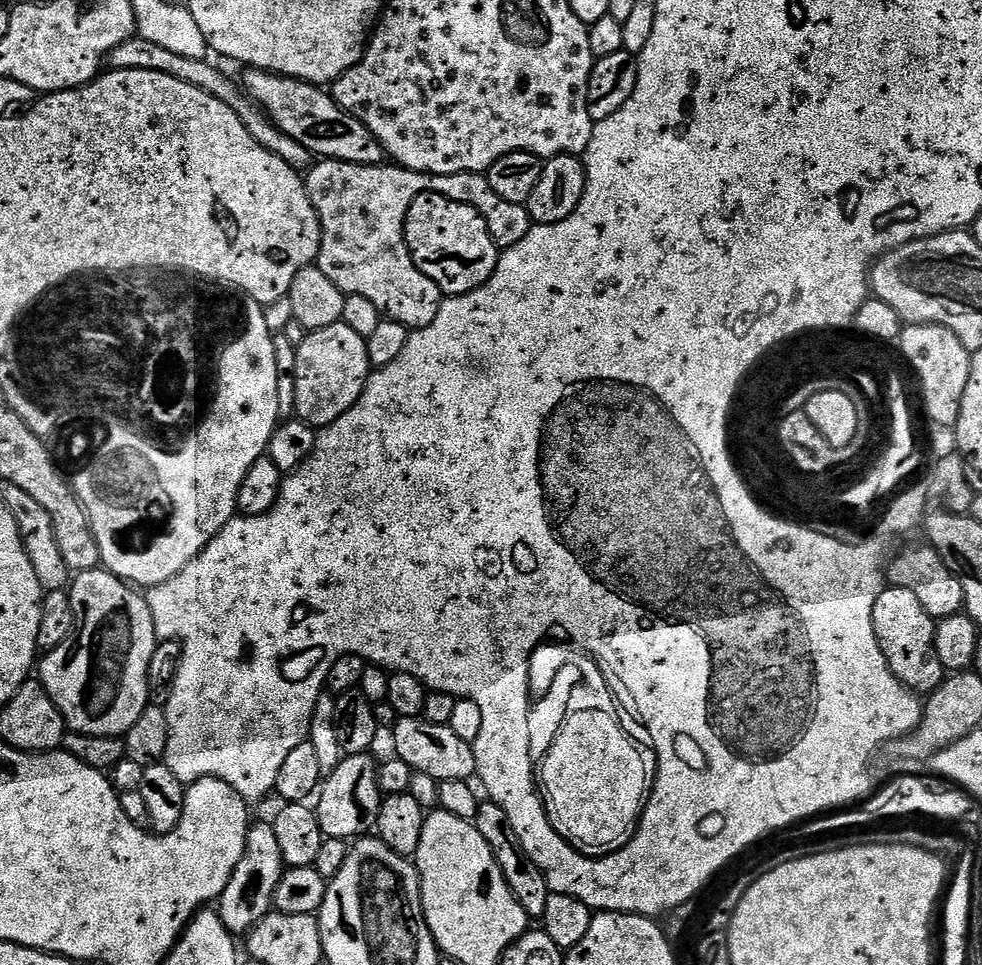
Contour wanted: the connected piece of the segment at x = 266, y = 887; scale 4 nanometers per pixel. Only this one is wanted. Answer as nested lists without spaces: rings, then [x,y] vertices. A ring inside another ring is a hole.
[[[253,823],[246,834],[246,850],[218,901],[220,917],[229,932],[247,934],[261,918],[273,911],[274,890],[278,886],[280,875],[285,871],[282,850],[278,846],[278,838],[274,835],[271,823]]]

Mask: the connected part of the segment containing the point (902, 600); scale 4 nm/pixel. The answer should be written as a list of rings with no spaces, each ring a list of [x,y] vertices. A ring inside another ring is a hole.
[[[888,586],[878,598],[878,602],[874,602],[872,617],[874,634],[893,674],[911,692],[935,692],[946,679],[946,669],[938,656],[938,650],[935,649],[937,621],[933,620],[930,614],[926,614],[926,610],[922,610],[922,602],[918,602],[918,598],[910,594],[910,590]]]

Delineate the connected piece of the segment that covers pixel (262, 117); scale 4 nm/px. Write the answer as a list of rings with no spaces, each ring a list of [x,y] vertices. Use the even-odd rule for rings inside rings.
[[[139,34],[130,37],[129,40],[122,42],[118,46],[114,46],[114,50],[108,55],[106,61],[107,67],[112,70],[154,70],[162,74],[170,74],[170,78],[178,78],[182,82],[190,82],[190,86],[198,86],[202,90],[206,90],[214,98],[226,102],[226,106],[230,106],[236,111],[238,118],[242,118],[246,130],[250,130],[252,137],[263,148],[270,150],[278,158],[285,160],[294,169],[307,169],[313,163],[314,157],[312,153],[306,150],[306,146],[294,142],[294,138],[290,138],[286,133],[281,132],[268,119],[267,115],[241,91],[237,81],[235,84],[234,81],[227,80],[214,65],[208,63],[207,59],[182,58],[182,54],[173,54],[172,51],[157,46],[154,42],[146,42]]]

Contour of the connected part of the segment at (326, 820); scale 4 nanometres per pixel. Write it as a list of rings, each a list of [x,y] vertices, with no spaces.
[[[368,754],[362,756],[344,756],[341,759],[341,764],[329,776],[327,773],[326,779],[321,783],[318,789],[320,801],[314,804],[314,811],[318,818],[318,826],[324,831],[327,839],[352,842],[357,838],[363,837],[365,834],[371,833],[375,829],[382,793],[378,786],[378,778],[376,777],[378,764],[377,761],[372,761],[372,758]]]

